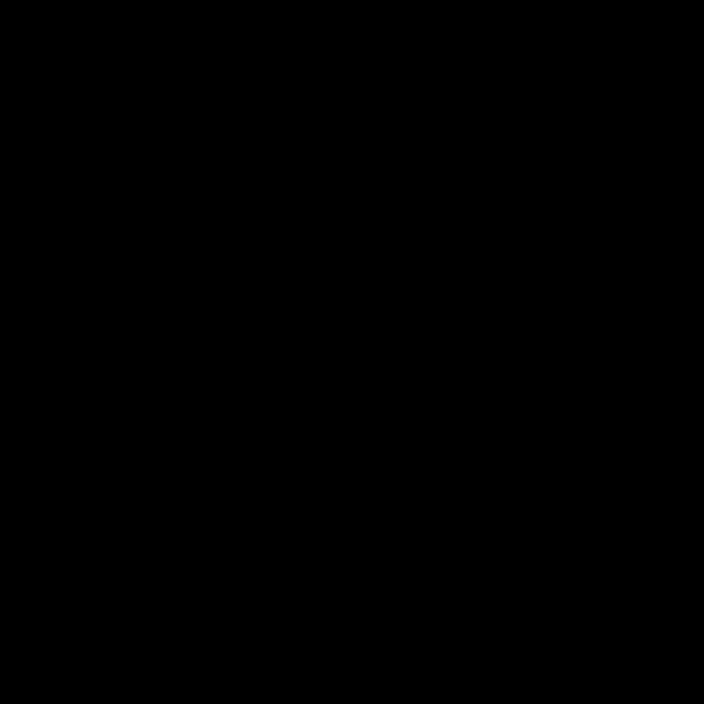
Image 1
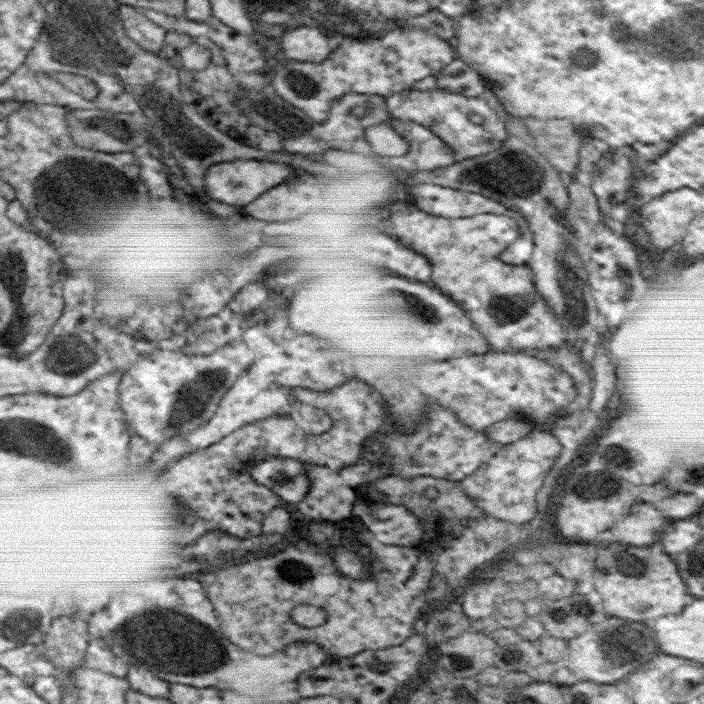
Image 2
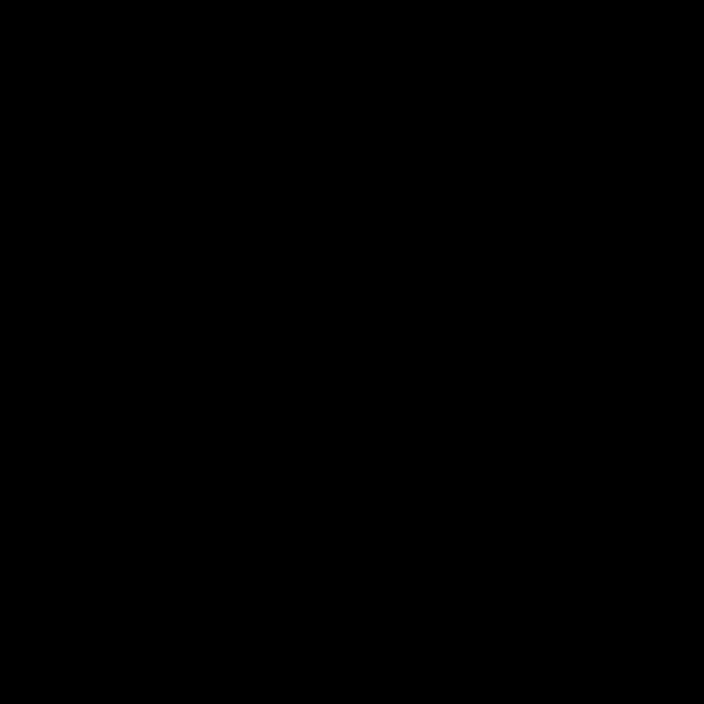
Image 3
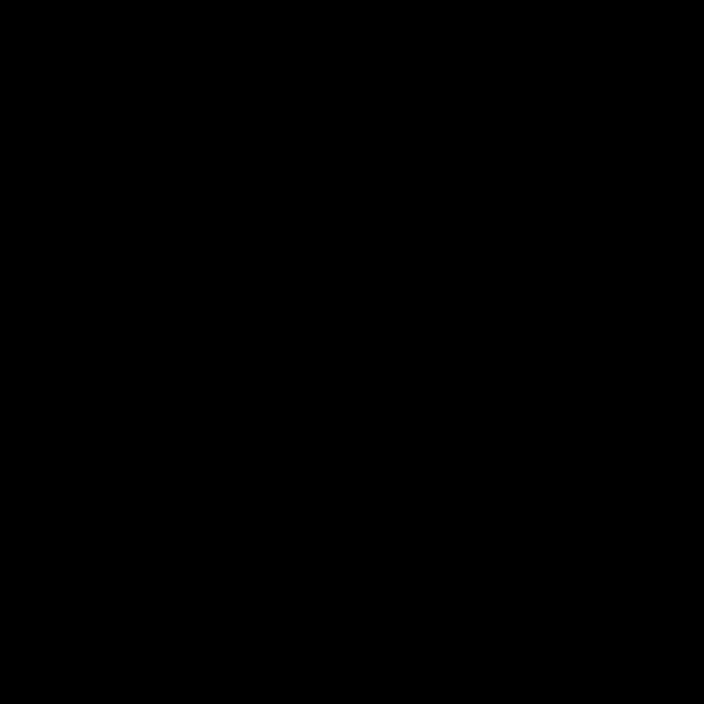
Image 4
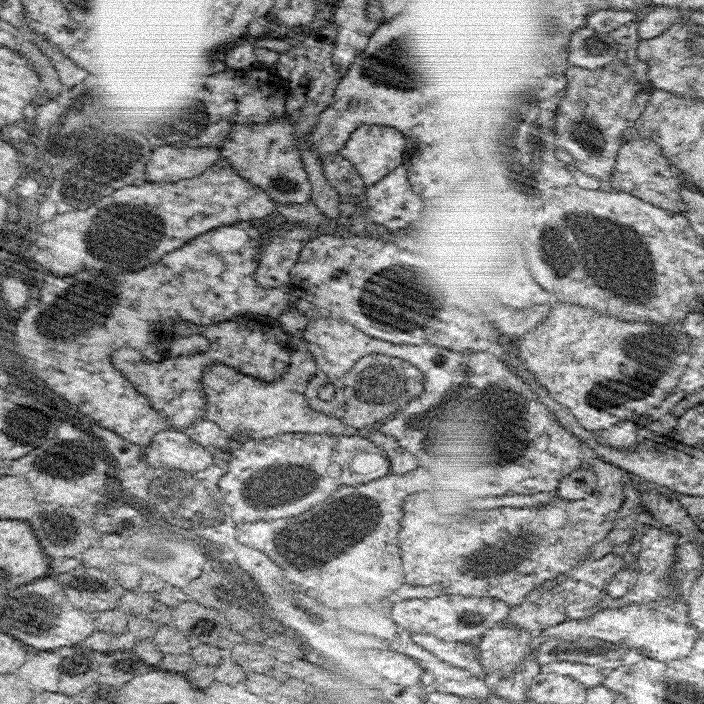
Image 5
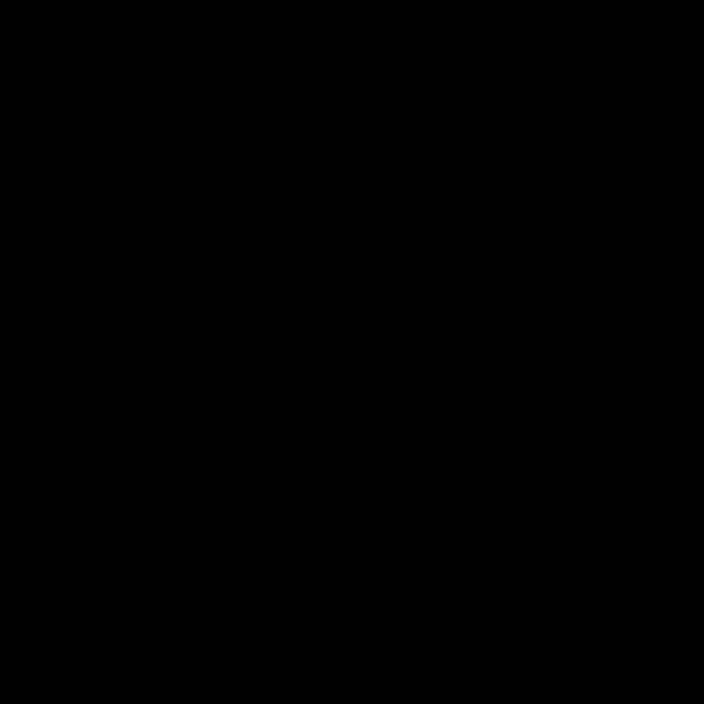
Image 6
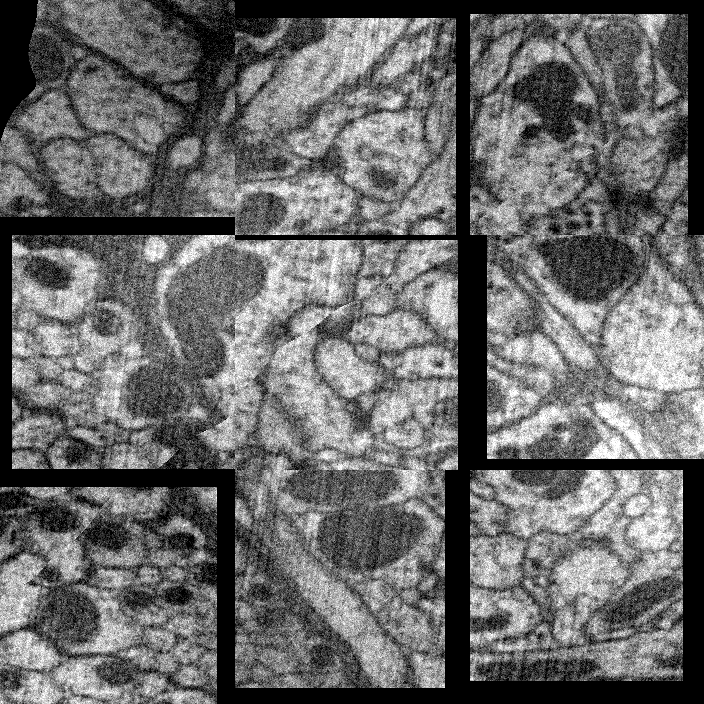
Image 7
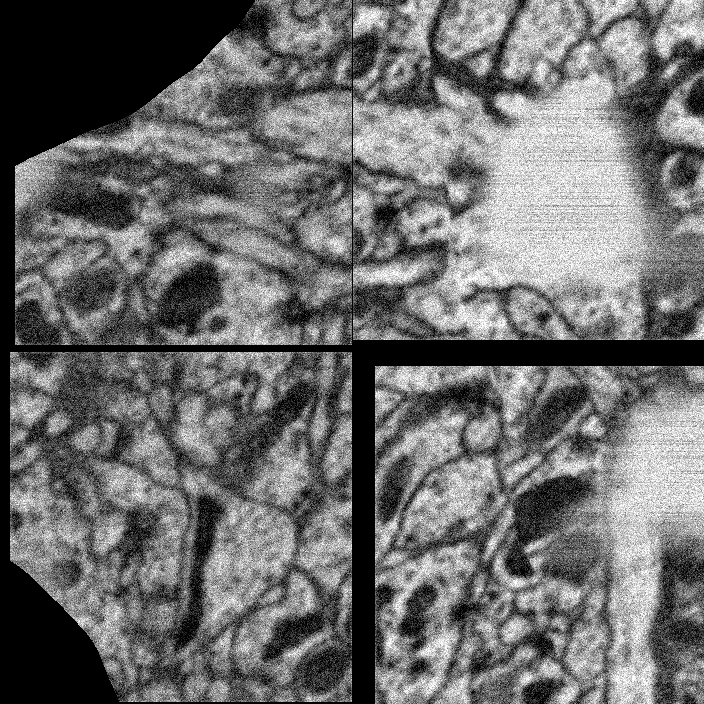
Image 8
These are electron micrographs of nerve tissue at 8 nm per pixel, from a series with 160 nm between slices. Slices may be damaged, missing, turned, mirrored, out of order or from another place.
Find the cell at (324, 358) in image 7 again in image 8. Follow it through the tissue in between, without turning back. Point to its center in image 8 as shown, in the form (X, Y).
(484, 430)

